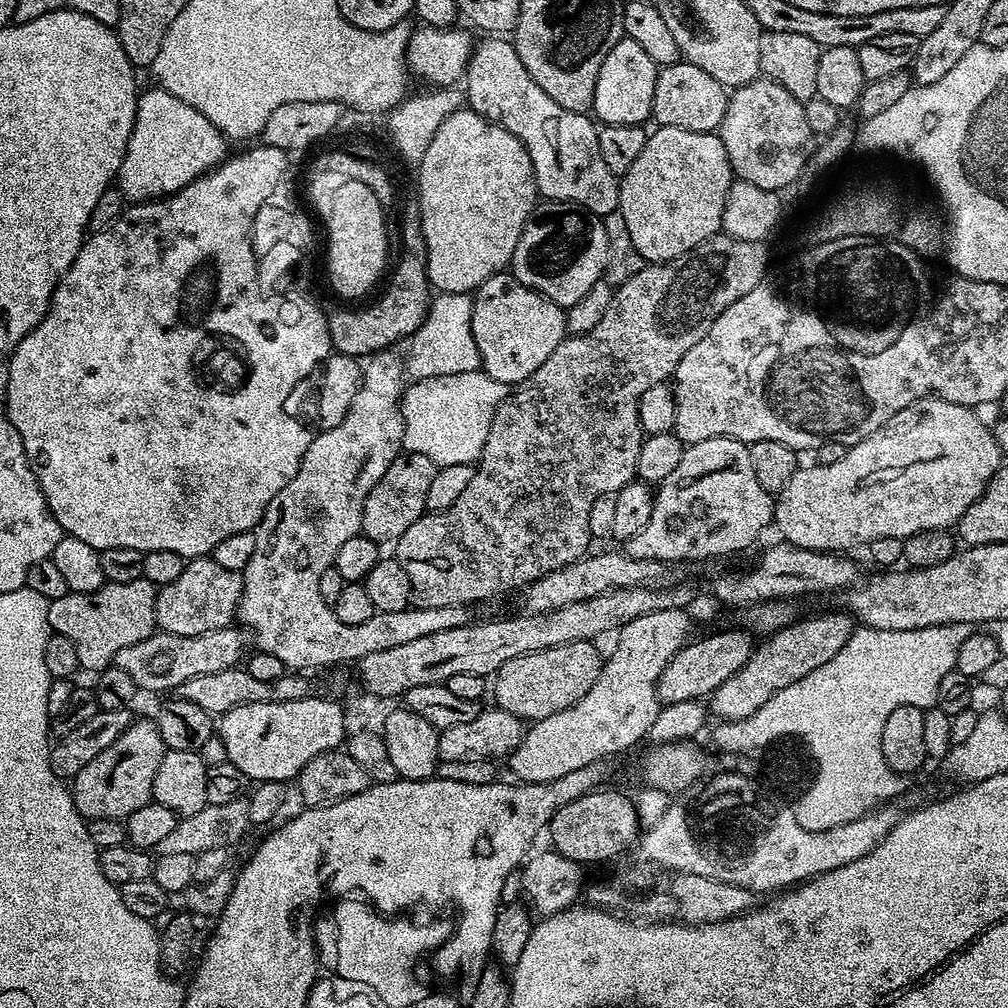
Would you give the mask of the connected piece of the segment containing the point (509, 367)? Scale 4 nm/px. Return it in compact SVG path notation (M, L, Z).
M497 274L472 296L472 333L482 371L509 386L521 384L566 339L566 312L540 292L522 286L511 274Z

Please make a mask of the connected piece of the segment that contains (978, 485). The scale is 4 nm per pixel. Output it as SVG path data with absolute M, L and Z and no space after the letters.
M937 396L898 410L886 426L874 430L862 442L851 445L838 462L809 463L808 468L797 467L796 473L774 500L774 528L795 548L811 552L847 553L847 548L866 546L874 538L898 538L922 530L951 529L974 506L986 486L1000 469L1002 457L998 442L994 442L991 427L980 421L979 411L967 404L946 402Z

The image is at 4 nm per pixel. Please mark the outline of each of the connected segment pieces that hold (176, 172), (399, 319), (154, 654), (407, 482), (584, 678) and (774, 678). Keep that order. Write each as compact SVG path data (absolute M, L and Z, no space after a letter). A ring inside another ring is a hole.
M162 87L143 89L136 101L136 121L120 167L118 191L128 202L170 197L217 168L229 155L228 147L224 133L216 129L206 114L198 114L194 106L186 106L182 98L174 98Z
M412 194L404 200L404 217L400 220L400 261L396 264L396 273L393 274L392 281L389 282L388 289L384 292L384 297L377 304L372 304L369 308L360 308L357 312L352 308L336 308L333 312L327 313L328 333L332 339L333 349L341 356L367 358L376 352L391 349L396 346L392 344L398 343L399 340L407 341L422 326L433 295L433 289L428 282L428 247L420 217L420 197Z
M236 626L206 630L206 634L193 636L157 631L142 642L134 642L134 646L126 646L126 650L118 650L114 664L133 679L137 689L171 693L182 686L182 682L198 678L198 674L214 674L217 670L237 667L246 656L243 635L245 633Z
M401 451L400 455L392 459L386 474L382 474L382 478L366 498L366 506L362 508L361 533L381 546L400 540L402 534L406 534L406 530L410 530L410 526L414 526L414 522L425 515L426 493L434 482L436 469L436 464L430 462L430 458Z
M591 640L566 642L566 646L550 646L550 650L538 650L538 654L522 654L522 658L510 658L494 674L496 685L490 692L496 695L495 707L514 714L519 720L535 722L550 718L570 706L574 706L598 682L602 652Z
M847 611L824 612L821 616L797 618L792 624L771 633L767 638L755 645L746 666L734 674L734 678L726 678L718 690L710 697L710 708L720 715L721 721L741 720L750 718L754 710L761 708L765 702L770 702L778 690L786 690L790 682L798 682L798 678L806 678L806 674L818 670L818 666L830 662L842 646L852 637L854 621Z

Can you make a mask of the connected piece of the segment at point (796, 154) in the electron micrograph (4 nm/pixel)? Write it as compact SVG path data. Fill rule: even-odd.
M767 78L754 79L729 95L718 135L722 146L726 146L733 177L771 192L795 185L814 147L804 101L794 98L786 86Z

